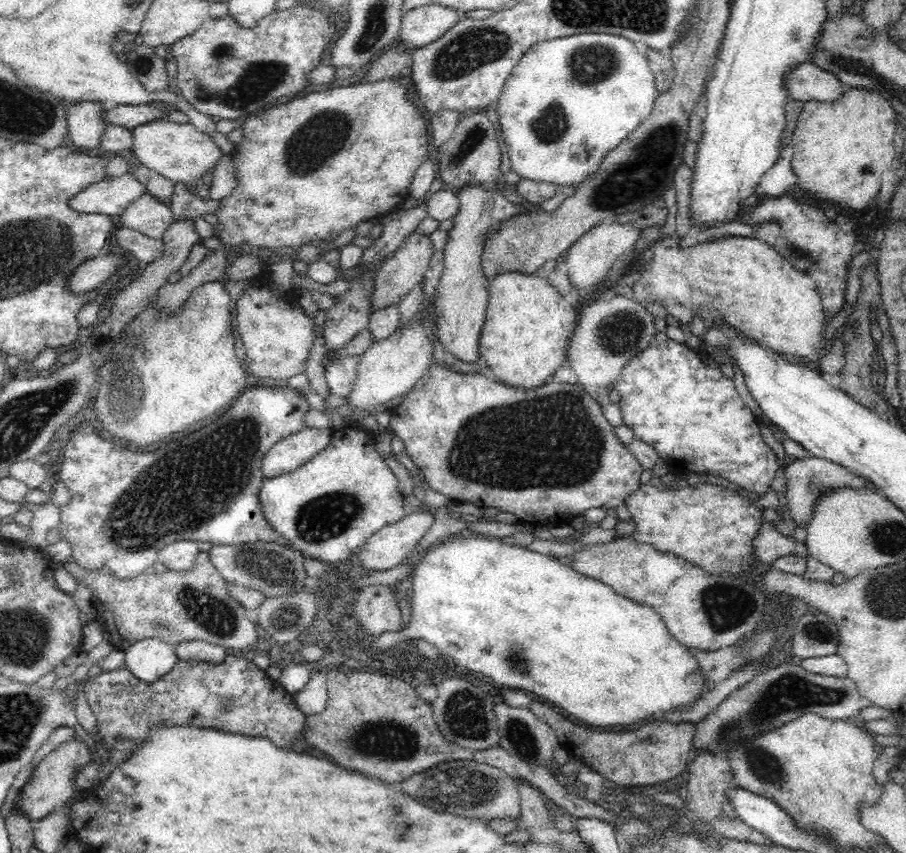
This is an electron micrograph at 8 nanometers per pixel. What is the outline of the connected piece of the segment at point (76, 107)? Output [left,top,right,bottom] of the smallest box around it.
[66,103,107,153]

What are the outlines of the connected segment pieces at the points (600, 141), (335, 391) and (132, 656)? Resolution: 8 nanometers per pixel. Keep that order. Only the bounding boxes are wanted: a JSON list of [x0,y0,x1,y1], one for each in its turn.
[[496,33,659,187],[325,356,359,397],[124,638,179,683]]

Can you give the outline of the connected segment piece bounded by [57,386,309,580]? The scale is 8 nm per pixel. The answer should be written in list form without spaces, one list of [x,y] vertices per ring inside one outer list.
[[[256,386],[251,389],[245,389],[233,404],[218,418],[216,422],[204,426],[202,430],[182,438],[182,440],[172,440],[170,444],[160,444],[156,446],[156,452],[150,450],[135,450],[124,447],[116,442],[109,442],[100,437],[92,426],[82,426],[77,432],[71,434],[70,442],[64,447],[63,460],[57,467],[57,478],[64,483],[66,490],[70,493],[70,504],[60,508],[61,520],[59,531],[63,540],[70,546],[71,560],[78,563],[81,569],[86,572],[109,572],[121,580],[134,580],[142,574],[151,571],[154,562],[157,562],[158,552],[167,545],[179,541],[202,541],[211,545],[244,544],[257,541],[271,541],[278,545],[286,546],[287,542],[283,540],[270,526],[265,516],[260,511],[258,488],[262,486],[264,477],[262,477],[262,458],[279,440],[300,432],[304,429],[302,418],[308,410],[308,403],[300,397],[296,389],[289,387],[263,387]]]

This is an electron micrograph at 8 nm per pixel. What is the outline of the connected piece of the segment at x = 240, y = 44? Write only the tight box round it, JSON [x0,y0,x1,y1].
[172,4,342,120]

